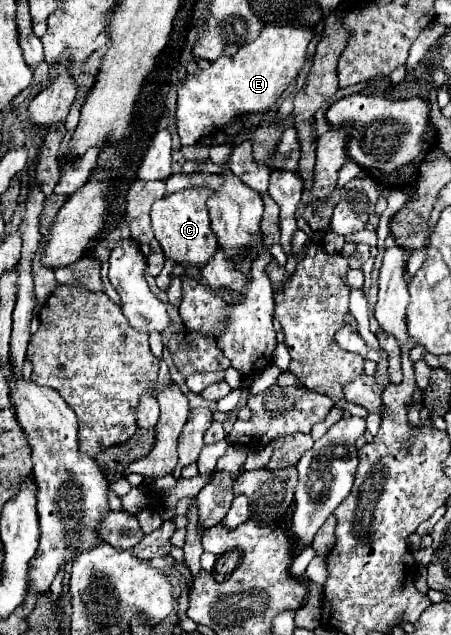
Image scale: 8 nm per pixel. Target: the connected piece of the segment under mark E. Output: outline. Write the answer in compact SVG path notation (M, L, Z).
M266 26L262 28L260 36L242 46L234 56L220 56L216 62L212 62L206 70L198 74L188 74L180 88L178 88L178 102L176 102L176 130L180 136L182 146L196 144L202 136L216 134L222 130L222 126L230 120L236 120L242 114L248 112L264 112L274 106L274 102L282 96L282 92L298 78L306 64L306 48L312 40L312 30L308 28L294 28L294 26Z

